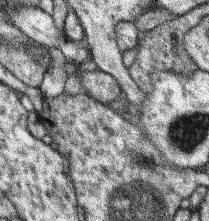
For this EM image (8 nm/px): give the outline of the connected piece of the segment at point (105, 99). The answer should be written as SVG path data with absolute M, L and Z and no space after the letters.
M94 70L82 72L79 76L84 86L82 92L95 97L100 103L112 103L112 101L120 99L123 89L112 75L100 70Z

